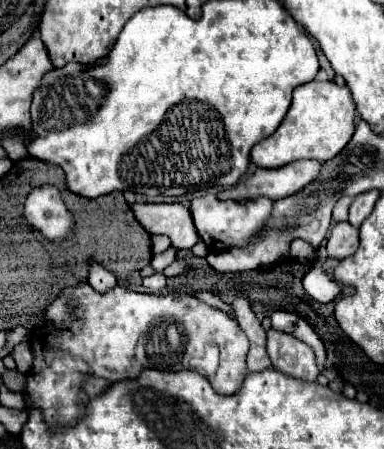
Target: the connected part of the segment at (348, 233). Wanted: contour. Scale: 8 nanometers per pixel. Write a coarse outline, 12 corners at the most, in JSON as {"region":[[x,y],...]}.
{"region":[[336,223],[326,241],[328,257],[346,259],[358,249],[358,229]]}

